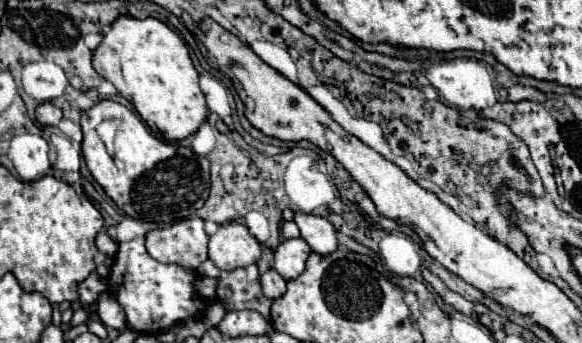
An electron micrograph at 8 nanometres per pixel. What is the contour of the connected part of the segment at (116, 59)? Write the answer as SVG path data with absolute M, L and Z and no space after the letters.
M119 16L111 24L111 30L103 36L99 48L93 52L93 68L101 78L109 80L123 98L127 98L135 106L139 116L153 132L159 132L169 142L177 142L195 134L207 118L205 96L199 90L199 74L191 62L188 46L178 33L155 18L137 20L131 16Z

